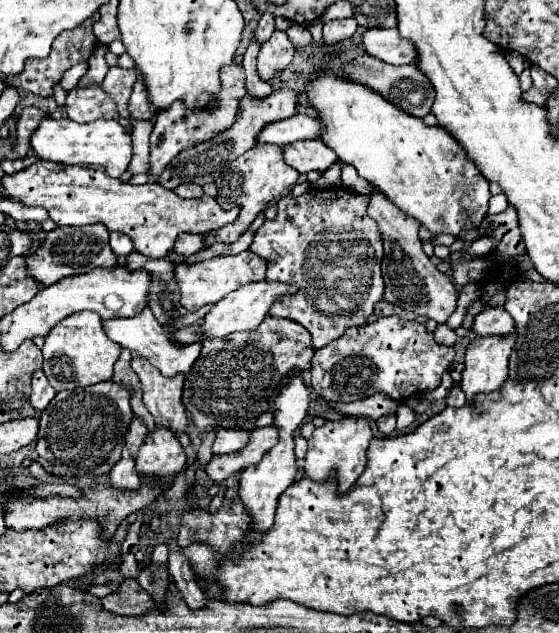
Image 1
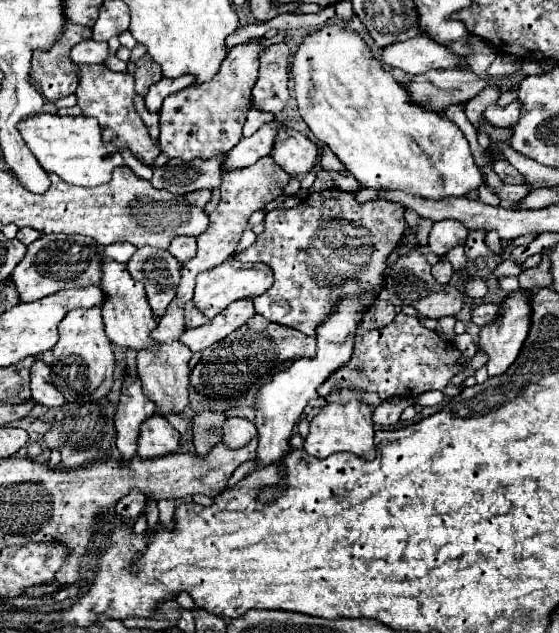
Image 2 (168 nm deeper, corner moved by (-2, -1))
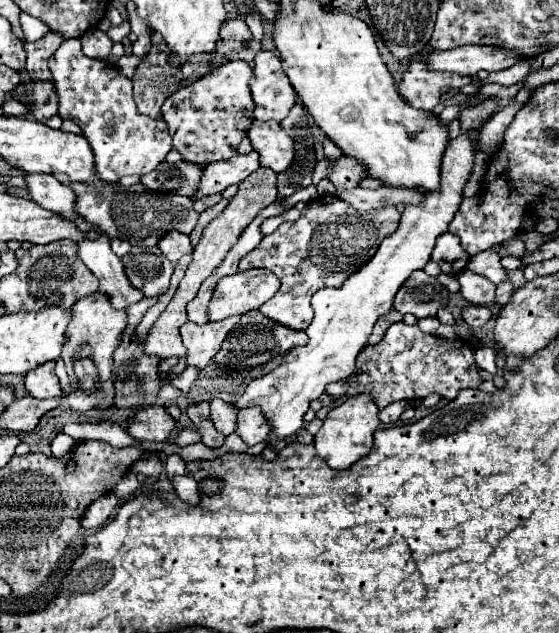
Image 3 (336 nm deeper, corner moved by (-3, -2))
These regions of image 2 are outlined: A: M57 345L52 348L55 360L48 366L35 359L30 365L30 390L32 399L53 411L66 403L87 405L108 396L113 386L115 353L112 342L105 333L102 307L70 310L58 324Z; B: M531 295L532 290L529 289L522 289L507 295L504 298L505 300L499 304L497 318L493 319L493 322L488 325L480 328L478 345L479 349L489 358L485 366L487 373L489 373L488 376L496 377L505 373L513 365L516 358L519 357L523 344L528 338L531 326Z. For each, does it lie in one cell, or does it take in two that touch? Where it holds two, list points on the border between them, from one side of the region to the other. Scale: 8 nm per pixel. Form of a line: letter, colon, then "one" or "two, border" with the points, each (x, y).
A: two, border (50, 366), (53, 384), (66, 402)
B: one

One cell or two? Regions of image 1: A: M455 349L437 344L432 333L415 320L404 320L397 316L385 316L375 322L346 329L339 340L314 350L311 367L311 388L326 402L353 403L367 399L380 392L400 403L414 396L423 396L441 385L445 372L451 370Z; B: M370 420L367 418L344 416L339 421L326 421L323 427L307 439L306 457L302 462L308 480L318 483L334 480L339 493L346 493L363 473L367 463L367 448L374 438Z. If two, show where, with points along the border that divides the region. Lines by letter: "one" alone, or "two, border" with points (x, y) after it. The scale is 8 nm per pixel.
A: one
B: one

